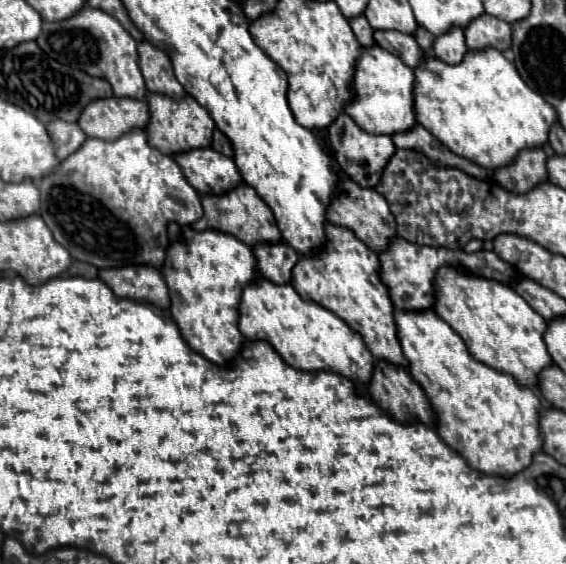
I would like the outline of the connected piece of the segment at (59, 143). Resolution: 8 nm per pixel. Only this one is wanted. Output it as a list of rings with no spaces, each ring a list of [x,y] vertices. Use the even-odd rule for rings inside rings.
[[[51,122],[47,124],[47,130],[55,142],[57,154],[59,158],[67,158],[73,152],[77,152],[81,148],[81,144],[87,140],[85,132],[77,126],[77,124],[69,124],[69,122]]]

